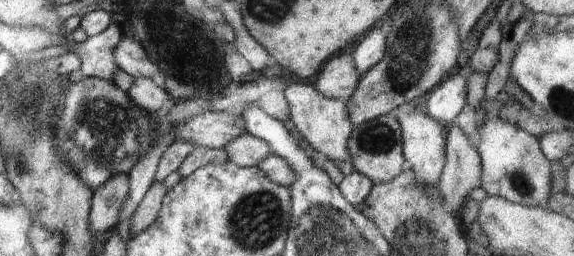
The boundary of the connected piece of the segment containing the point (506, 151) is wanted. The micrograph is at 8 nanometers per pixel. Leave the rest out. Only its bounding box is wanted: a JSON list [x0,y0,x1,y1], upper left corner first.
[477,118,552,207]

